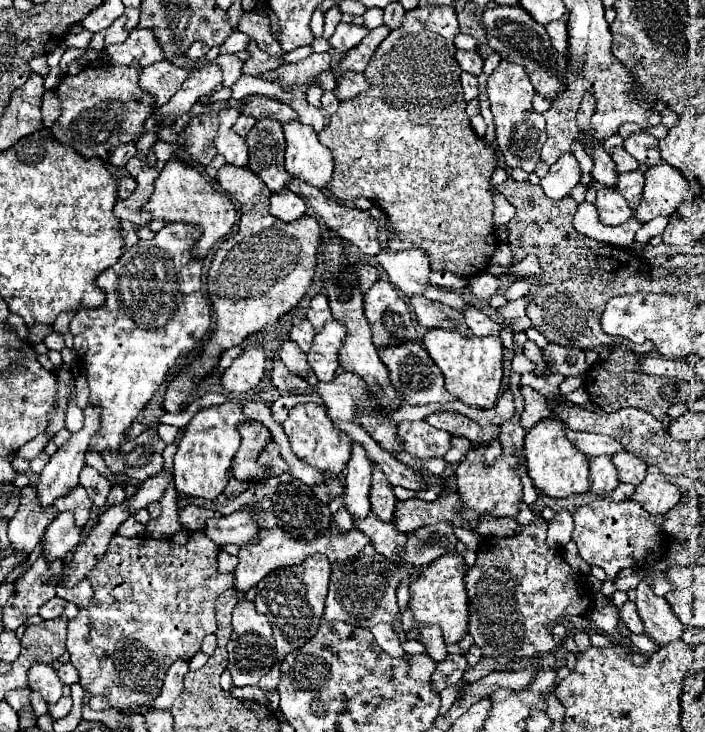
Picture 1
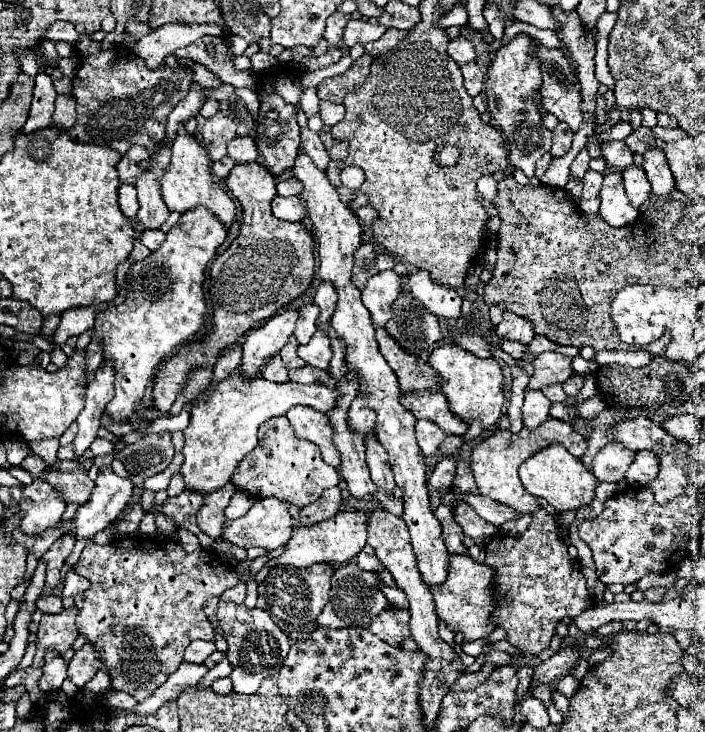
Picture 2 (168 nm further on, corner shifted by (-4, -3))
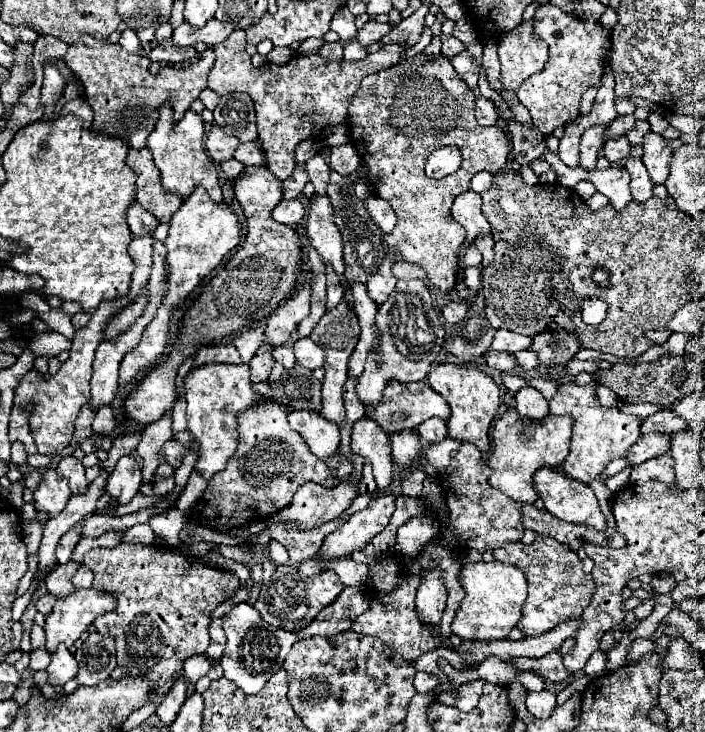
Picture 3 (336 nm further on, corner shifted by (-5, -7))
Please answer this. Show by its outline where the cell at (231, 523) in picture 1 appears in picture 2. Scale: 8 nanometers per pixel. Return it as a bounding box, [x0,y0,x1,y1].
[222,498,294,550]

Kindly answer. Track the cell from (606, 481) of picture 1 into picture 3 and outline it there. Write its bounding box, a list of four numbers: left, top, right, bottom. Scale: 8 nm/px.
[625,434,669,466]

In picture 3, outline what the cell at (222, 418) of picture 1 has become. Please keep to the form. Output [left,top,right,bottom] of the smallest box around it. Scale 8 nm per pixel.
[185,364,267,480]

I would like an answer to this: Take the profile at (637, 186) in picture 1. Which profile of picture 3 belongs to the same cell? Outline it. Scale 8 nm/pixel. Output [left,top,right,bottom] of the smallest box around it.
[625,158,653,202]

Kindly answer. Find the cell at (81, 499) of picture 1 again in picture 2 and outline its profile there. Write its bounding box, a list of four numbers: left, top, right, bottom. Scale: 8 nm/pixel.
[46,460,94,504]

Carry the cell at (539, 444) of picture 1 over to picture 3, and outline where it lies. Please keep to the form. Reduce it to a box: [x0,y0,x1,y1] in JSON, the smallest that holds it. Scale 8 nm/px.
[533,466,605,530]

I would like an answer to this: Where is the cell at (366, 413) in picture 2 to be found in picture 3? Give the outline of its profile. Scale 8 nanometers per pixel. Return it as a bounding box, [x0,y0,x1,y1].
[355,280,445,412]

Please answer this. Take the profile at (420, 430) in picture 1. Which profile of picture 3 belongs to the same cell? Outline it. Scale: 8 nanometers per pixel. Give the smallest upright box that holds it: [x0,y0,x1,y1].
[417,418,447,444]

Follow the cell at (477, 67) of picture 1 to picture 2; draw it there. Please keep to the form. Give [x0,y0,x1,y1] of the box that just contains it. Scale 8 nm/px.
[448,36,476,64]

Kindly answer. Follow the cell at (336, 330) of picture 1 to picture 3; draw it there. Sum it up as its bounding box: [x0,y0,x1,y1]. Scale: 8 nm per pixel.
[293,338,325,370]

